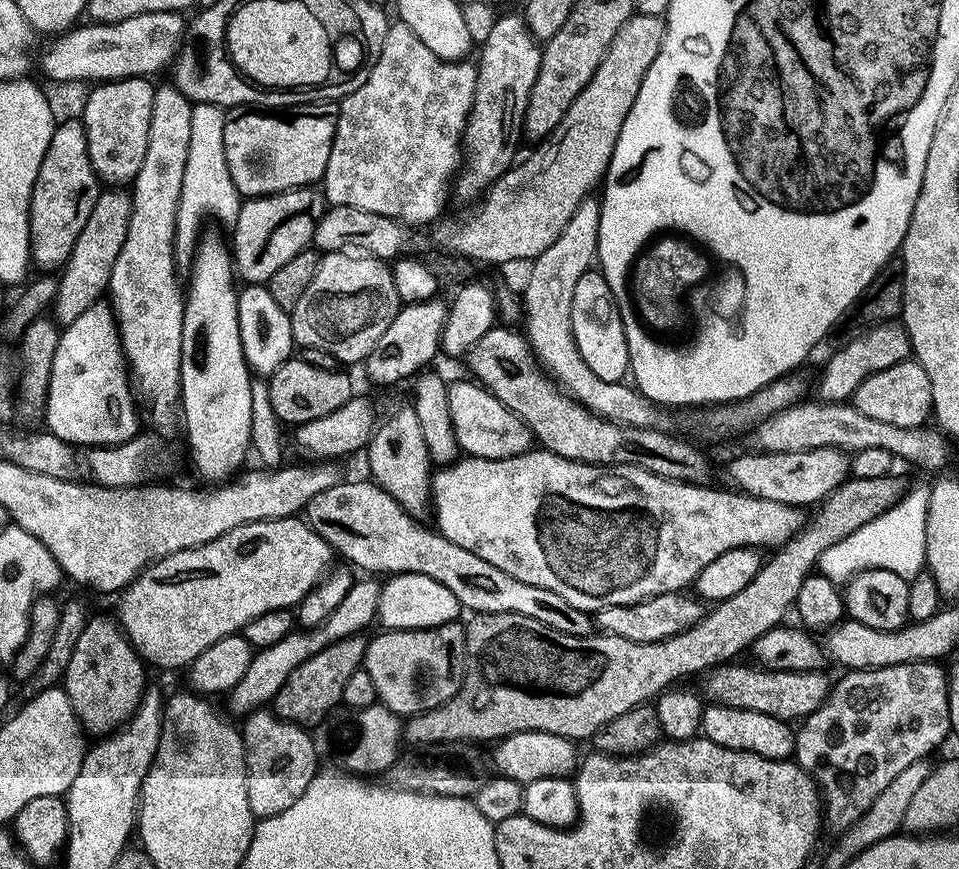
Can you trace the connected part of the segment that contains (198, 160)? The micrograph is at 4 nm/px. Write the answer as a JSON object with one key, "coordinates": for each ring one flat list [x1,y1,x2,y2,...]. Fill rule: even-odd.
{"coordinates":[[193,103,190,114,190,150,182,179,181,198,176,216,175,255,185,258,193,255,201,235,200,223,209,212,220,220,235,221,242,197,230,178,223,153,223,128,225,109,212,104],[200,232,200,233,199,233],[197,235,197,236,196,236]]}

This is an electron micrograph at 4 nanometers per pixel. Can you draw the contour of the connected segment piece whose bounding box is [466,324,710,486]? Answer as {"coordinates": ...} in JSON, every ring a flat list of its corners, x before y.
{"coordinates":[[496,324,493,325,490,331,487,331,486,334,479,339,479,342,476,343,471,351,468,352,466,357,466,363,471,370,469,372,479,383,483,385,488,392,494,394,496,398,508,409,514,410,519,417,528,425,528,428,531,429,533,437,537,440,537,443,547,451,558,454,560,457,570,458,571,460,582,461,585,464,602,464,602,465,637,465,640,469,646,470,648,473,658,474,659,477,664,477,667,480,672,481,682,481,684,484,698,484,705,485,709,480,710,476,710,464,707,458,692,444,680,439,674,438,670,434,666,434,660,431,660,428,638,428,630,427,628,425,619,425,615,424,610,420,605,419,604,417,597,416,595,413,589,411,584,404,577,400,574,396,570,395,567,391,564,391,556,382,553,377,550,377,545,369,539,364,539,361,536,359,535,352,532,349,531,341,523,333,516,333,512,330,508,330,504,327,505,325]]}

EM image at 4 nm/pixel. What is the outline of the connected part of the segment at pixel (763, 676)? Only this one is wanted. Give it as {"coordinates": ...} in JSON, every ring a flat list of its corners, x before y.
{"coordinates":[[741,662,717,664,703,673,705,701,725,704,738,710,754,710,758,714,770,714,785,722,802,722,814,710,823,706,830,693,830,680,819,672,773,672,759,666,747,668]]}

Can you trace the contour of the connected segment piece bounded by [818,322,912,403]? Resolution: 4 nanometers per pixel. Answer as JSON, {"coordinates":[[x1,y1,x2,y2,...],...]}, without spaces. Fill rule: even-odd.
{"coordinates":[[900,322,874,324,863,329,861,336,853,338,849,344,844,344,824,364,824,373,820,376,821,401,838,403,851,401,852,396,870,378,870,374,878,374,878,370,886,370,890,366,898,366,898,362,912,356,912,342,908,332]]}

